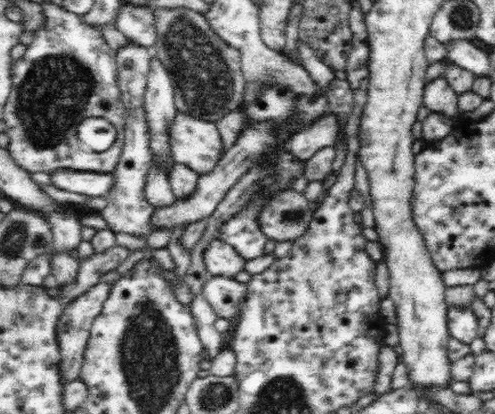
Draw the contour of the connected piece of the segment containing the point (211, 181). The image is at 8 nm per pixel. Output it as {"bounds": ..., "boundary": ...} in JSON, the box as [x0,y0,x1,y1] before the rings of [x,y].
{"bounds":[150,121,277,232],"boundary":[[[270,121],[250,122],[250,125],[243,126],[238,136],[234,138],[233,145],[223,153],[215,170],[208,175],[200,176],[196,190],[188,198],[177,198],[172,206],[155,208],[153,218],[150,220],[150,225],[152,225],[150,232],[156,227],[158,229],[166,227],[168,231],[178,226],[184,228],[186,225],[195,223],[200,219],[209,218],[225,192],[228,192],[228,189],[232,188],[234,184],[238,184],[238,180],[255,166],[254,162],[257,162],[258,158],[265,155],[266,150],[277,146],[276,131],[274,130],[276,128],[272,127]]]}

